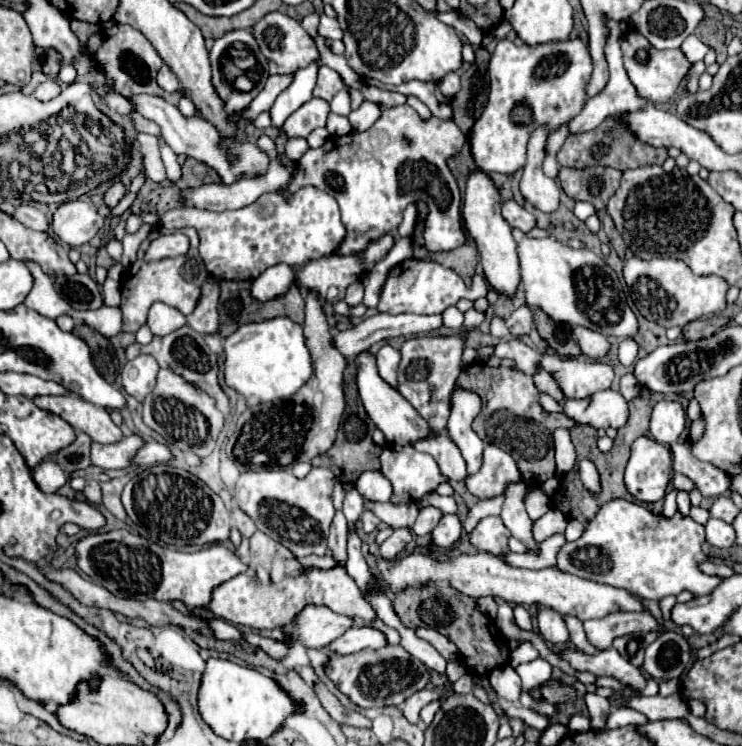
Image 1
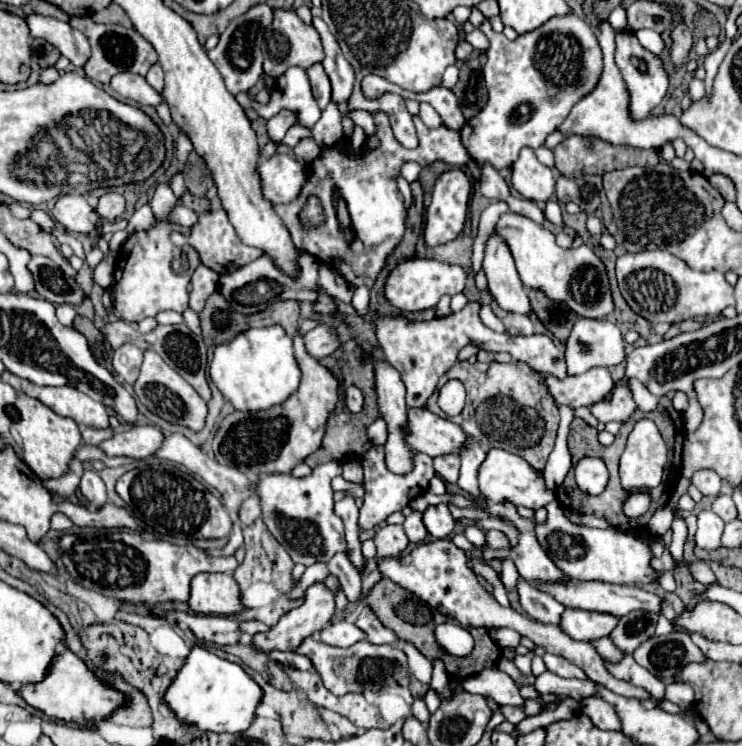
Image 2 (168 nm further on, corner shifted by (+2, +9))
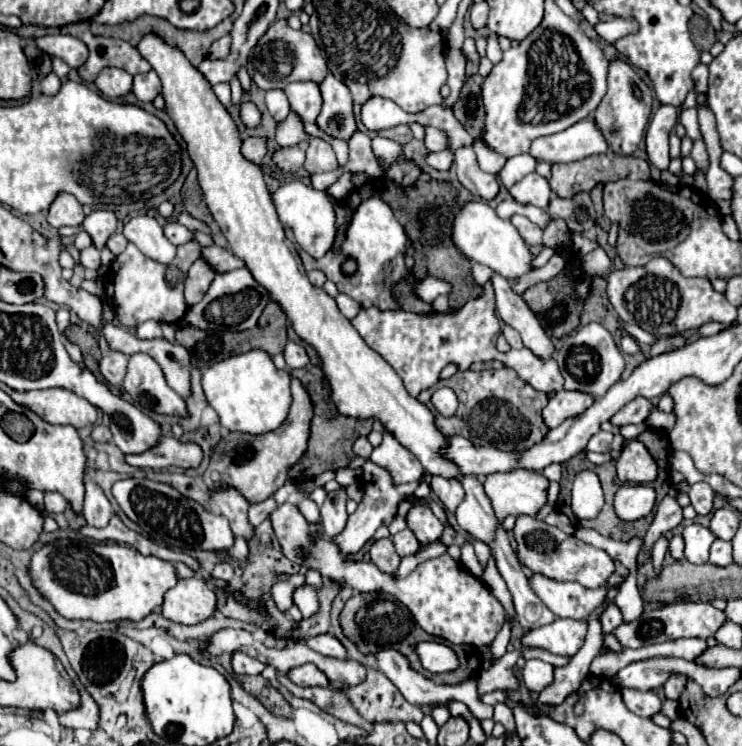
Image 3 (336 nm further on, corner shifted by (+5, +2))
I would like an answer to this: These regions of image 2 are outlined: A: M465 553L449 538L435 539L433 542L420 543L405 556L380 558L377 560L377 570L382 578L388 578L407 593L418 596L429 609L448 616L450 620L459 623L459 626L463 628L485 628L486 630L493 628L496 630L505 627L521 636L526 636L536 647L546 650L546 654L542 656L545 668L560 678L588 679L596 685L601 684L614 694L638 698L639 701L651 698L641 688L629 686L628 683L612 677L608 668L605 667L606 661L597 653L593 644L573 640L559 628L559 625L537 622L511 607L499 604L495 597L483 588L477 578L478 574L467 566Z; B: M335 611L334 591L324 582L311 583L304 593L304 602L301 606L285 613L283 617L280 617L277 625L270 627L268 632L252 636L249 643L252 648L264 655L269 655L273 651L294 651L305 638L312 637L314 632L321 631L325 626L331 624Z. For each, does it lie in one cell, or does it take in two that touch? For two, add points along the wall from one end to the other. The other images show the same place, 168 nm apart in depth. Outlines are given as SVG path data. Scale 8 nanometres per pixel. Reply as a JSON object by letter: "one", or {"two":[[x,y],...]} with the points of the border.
{"A":{"two":[[546,653],[550,652],[560,655],[577,666],[587,678]]},"B":"one"}

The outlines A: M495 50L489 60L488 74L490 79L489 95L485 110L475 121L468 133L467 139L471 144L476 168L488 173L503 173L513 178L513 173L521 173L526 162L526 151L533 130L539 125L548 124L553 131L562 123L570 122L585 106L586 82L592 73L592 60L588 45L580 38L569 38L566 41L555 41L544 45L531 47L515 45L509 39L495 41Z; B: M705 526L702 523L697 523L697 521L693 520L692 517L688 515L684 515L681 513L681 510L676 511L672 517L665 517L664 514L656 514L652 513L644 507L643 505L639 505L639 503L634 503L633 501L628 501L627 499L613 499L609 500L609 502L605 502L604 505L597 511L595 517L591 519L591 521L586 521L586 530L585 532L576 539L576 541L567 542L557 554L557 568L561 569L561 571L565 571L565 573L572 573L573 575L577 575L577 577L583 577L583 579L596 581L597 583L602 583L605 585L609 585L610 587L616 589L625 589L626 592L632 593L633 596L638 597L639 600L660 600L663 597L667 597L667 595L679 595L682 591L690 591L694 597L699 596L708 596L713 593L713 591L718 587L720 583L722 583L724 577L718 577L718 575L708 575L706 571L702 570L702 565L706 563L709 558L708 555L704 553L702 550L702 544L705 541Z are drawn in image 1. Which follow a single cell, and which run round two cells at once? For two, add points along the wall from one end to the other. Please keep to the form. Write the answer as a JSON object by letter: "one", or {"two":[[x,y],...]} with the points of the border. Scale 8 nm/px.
{"A":"one","B":"one"}

